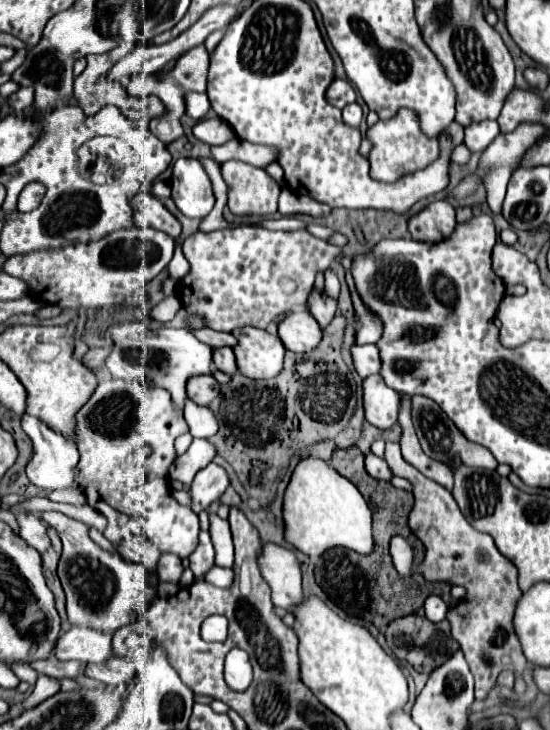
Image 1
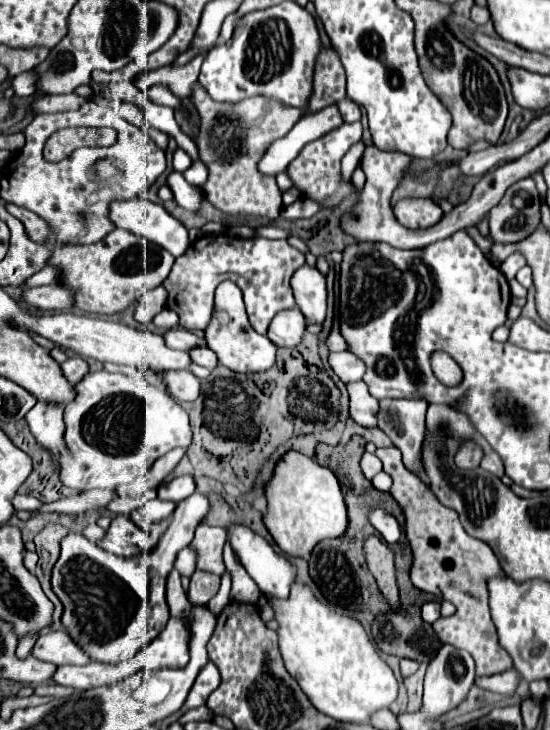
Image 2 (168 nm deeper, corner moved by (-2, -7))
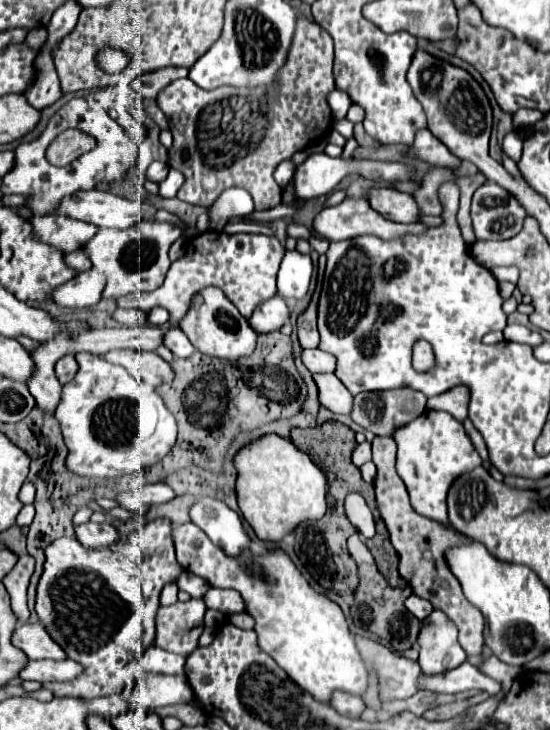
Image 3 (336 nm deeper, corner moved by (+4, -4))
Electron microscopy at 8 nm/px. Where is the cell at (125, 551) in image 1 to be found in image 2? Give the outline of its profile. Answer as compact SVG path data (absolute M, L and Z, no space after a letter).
M119 514L113 518L107 536L103 542L99 542L99 546L121 558L139 556L151 550L149 536L141 528L137 528L127 514Z

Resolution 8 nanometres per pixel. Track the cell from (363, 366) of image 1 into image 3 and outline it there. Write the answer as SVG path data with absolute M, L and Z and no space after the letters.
M303 349L301 361L311 373L329 373L329 371L333 373L335 371L335 357L331 357L329 353L321 349Z

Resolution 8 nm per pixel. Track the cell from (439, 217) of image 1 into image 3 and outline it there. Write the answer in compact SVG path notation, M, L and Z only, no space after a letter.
M371 187L365 193L371 209L381 213L385 219L395 223L415 223L419 207L409 193L401 193L391 187Z

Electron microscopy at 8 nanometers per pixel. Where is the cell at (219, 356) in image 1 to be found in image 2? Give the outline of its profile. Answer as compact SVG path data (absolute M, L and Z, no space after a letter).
M205 346L205 348L195 348L195 350L191 350L189 354L193 356L193 362L199 364L199 366L205 366L205 368L209 368L209 370L213 370L213 368L219 366L217 354L215 354L213 350L209 350L207 346Z

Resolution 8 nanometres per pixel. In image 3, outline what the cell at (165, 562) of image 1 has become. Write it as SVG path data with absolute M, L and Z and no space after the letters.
M169 583L169 585L165 585L163 587L163 591L161 591L161 605L173 605L173 603L177 603L177 585L175 583Z

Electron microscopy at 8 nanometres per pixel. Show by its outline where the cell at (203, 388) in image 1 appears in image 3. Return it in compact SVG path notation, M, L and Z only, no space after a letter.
M111 351L105 353L103 359L107 359L109 363L117 363L123 365L133 377L135 377L135 367L139 369L139 375L145 383L157 387L163 381L171 381L171 367L153 351Z

